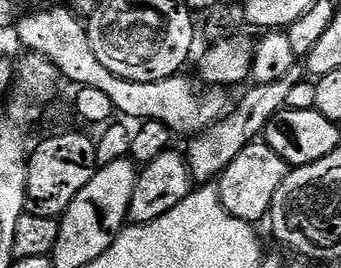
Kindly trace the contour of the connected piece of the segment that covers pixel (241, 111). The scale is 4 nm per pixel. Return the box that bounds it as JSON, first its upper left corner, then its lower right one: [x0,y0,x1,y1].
[184,63,307,183]

